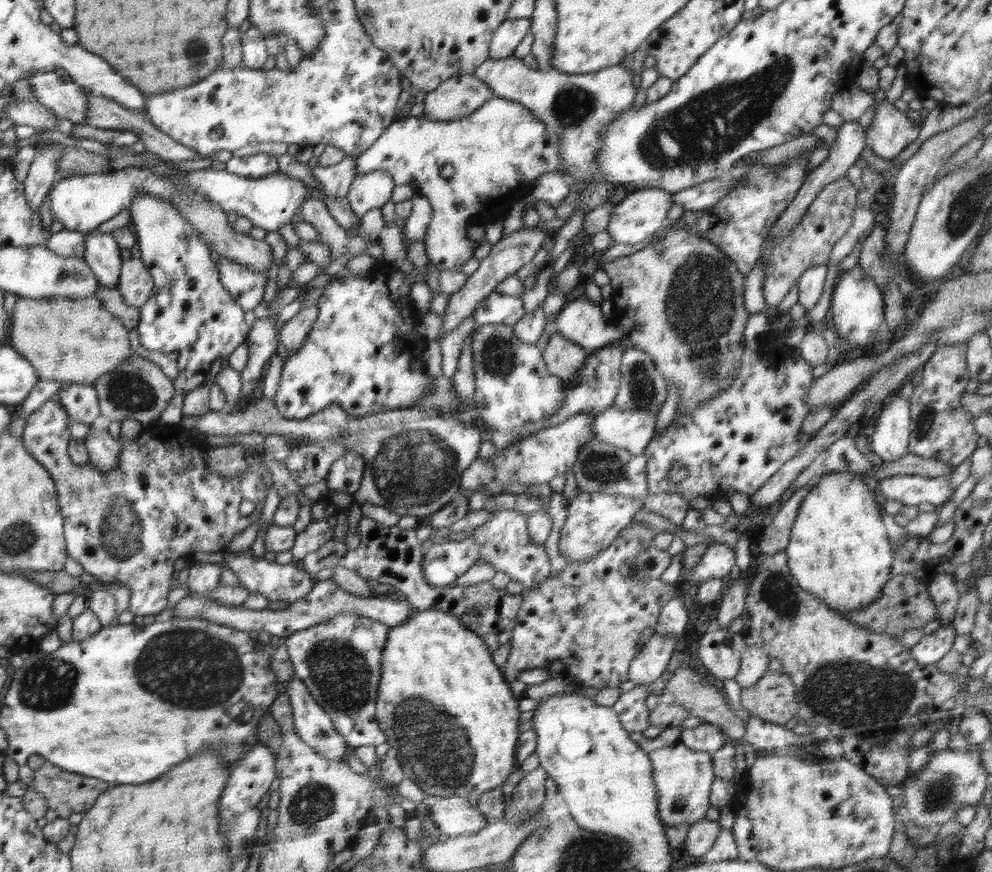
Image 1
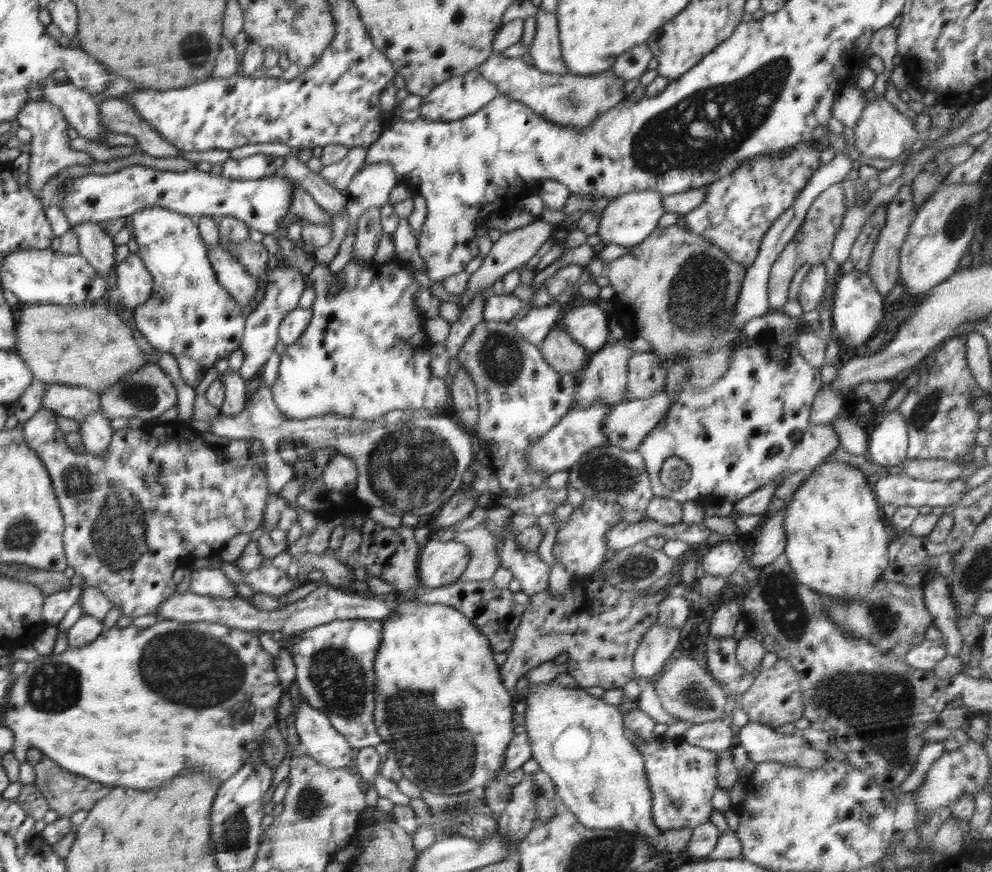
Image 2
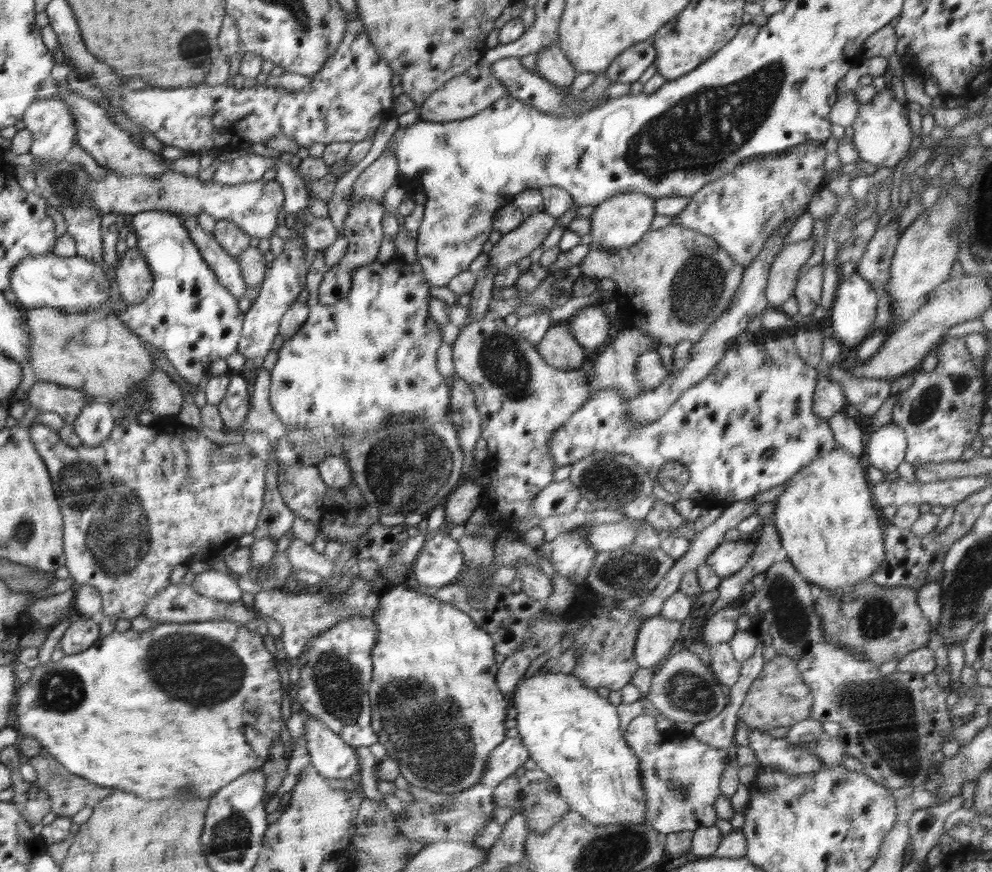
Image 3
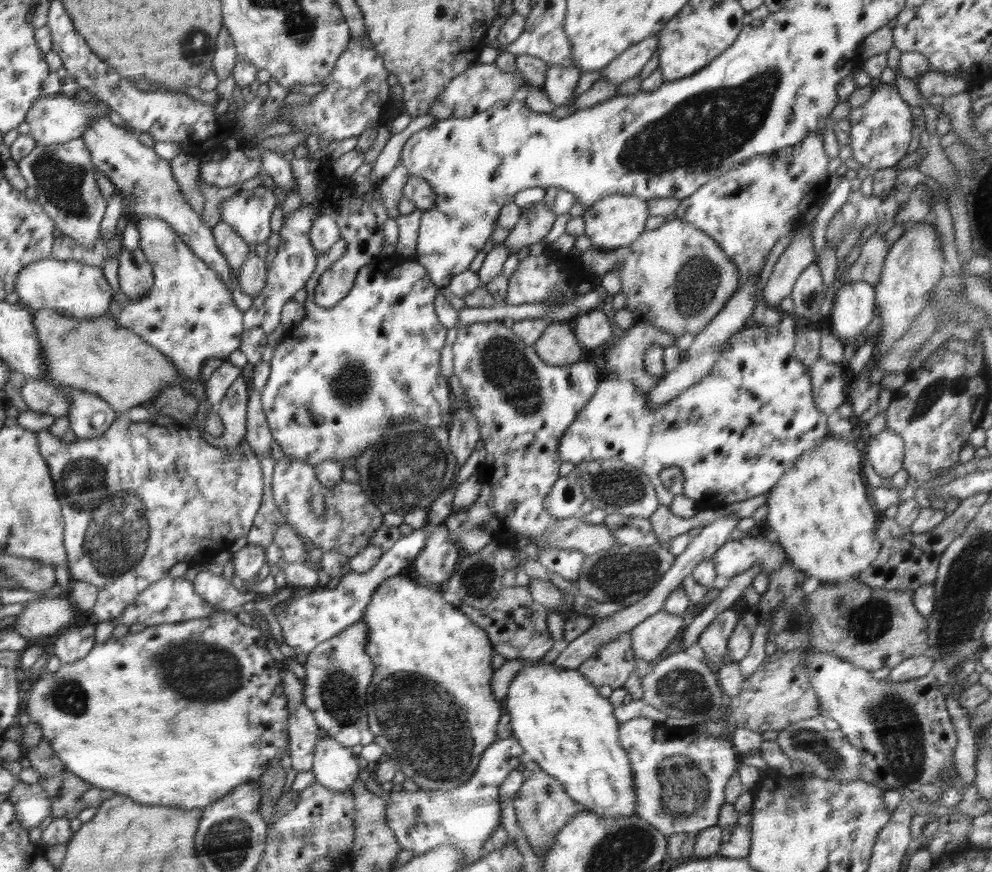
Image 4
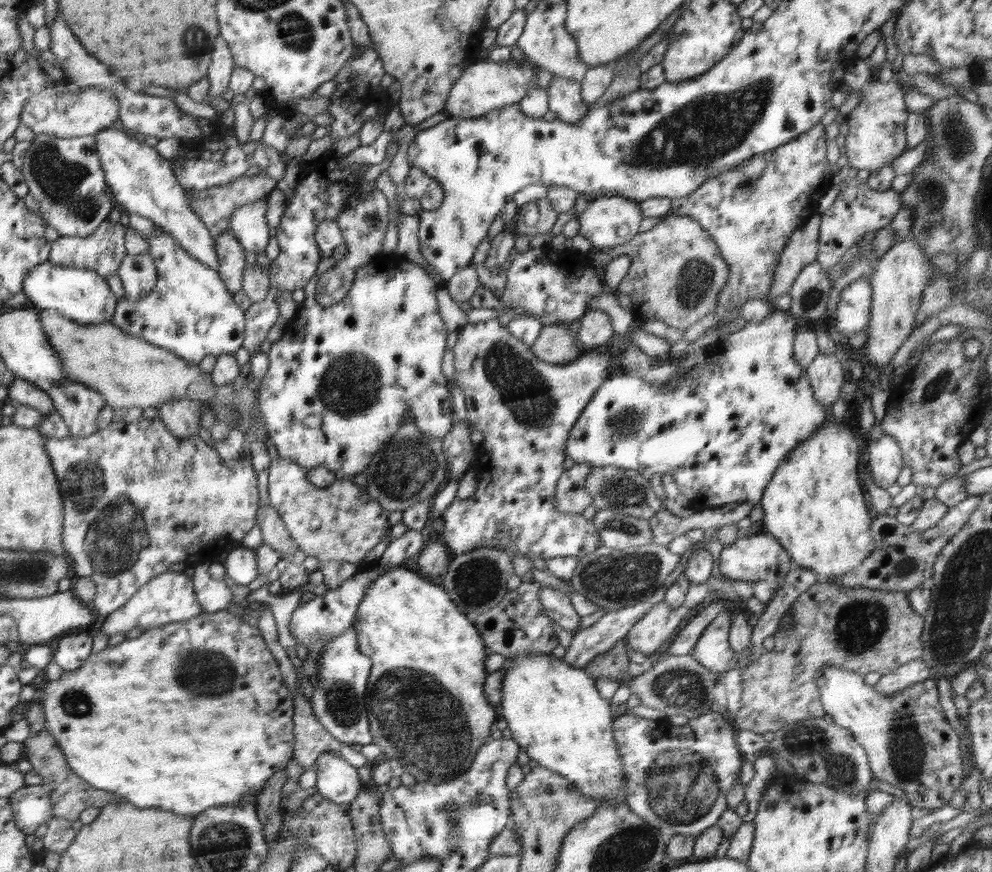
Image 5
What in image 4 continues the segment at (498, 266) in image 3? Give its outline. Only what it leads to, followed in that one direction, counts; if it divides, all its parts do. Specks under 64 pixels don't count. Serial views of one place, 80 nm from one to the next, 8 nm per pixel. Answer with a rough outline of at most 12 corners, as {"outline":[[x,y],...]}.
{"outline":[[543,200],[523,206],[504,241],[509,255],[545,238],[556,217]]}

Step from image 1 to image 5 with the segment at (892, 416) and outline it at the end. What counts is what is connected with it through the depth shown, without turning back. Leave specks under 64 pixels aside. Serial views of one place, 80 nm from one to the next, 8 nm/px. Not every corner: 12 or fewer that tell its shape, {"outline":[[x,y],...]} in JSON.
{"outline":[[885,435],[869,441],[869,469],[888,489],[905,468],[900,445]]}

